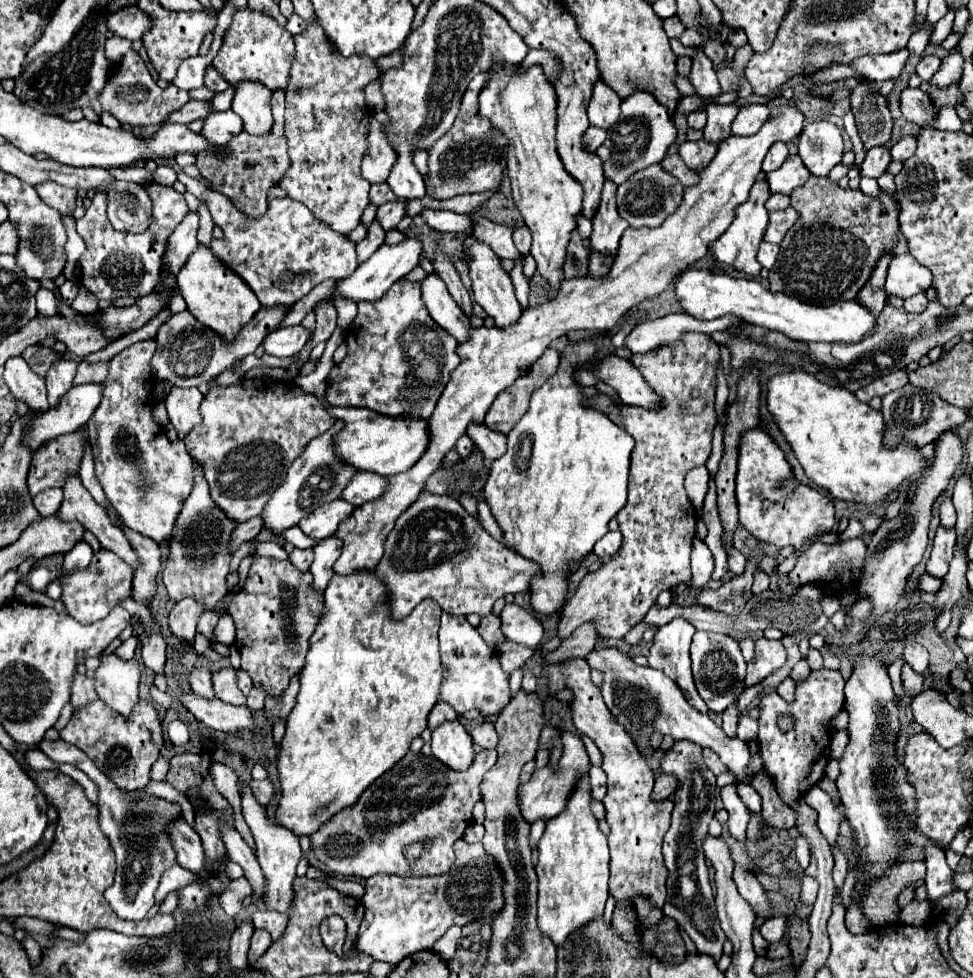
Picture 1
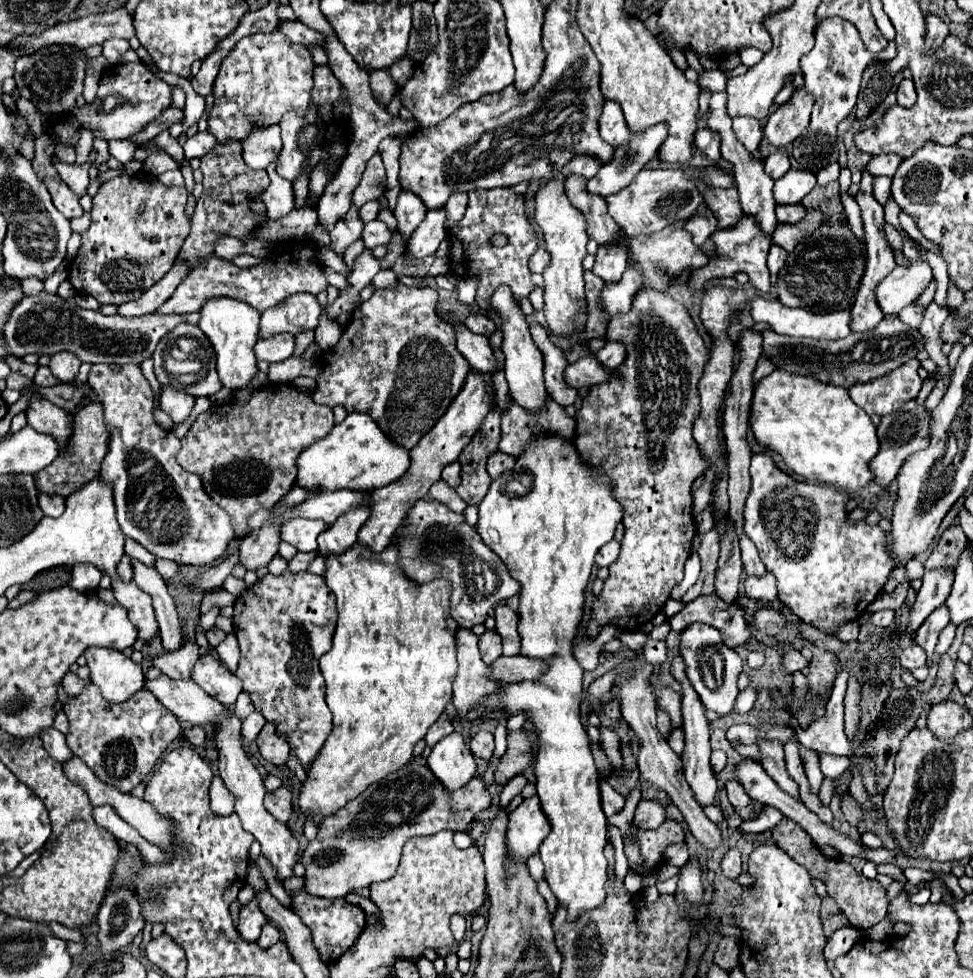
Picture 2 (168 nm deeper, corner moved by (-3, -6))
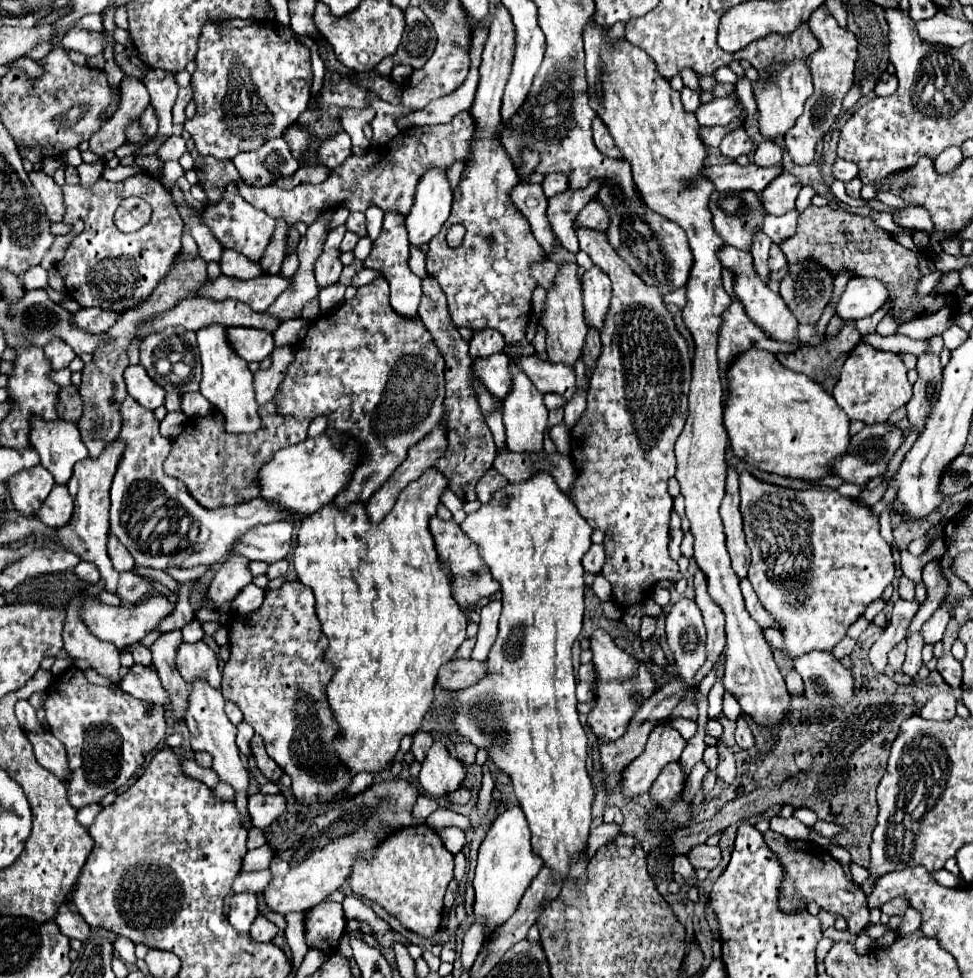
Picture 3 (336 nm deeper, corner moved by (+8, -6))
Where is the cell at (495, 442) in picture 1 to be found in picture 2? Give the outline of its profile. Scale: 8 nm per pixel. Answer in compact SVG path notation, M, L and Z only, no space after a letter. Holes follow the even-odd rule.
M498 451L488 459L486 471L492 475L492 479L498 479L498 475L502 475L502 471L508 471L510 467L514 467L514 459L510 459L510 455L502 455Z

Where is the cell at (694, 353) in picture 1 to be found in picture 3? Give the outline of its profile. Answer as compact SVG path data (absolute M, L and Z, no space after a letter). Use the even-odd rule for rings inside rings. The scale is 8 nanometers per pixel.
M579 227L579 247L601 267L613 281L613 297L607 311L607 319L601 331L601 355L597 369L591 375L587 409L571 429L571 461L577 469L577 479L569 491L571 501L593 527L605 531L605 565L601 575L611 583L611 597L619 609L649 599L653 587L661 579L675 579L679 575L677 561L669 555L669 515L673 509L673 497L667 491L667 483L675 477L677 463L673 445L681 435L687 419L687 395L691 383L691 359L685 337L677 331L669 309L663 303L657 287L643 283L639 275L631 271L625 259L613 251L605 231Z

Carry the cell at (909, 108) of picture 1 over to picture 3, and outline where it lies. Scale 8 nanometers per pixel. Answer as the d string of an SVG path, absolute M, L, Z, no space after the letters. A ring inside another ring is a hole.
M889 73L881 75L881 79L879 79L877 87L875 87L875 95L887 97L887 95L893 95L895 91L897 91L897 77L889 75Z

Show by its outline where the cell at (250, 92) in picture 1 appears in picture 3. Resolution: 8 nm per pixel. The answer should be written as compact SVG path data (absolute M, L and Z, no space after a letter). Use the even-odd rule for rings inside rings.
M281 137L267 139L257 151L235 155L233 163L247 185L259 187L269 185L269 181L275 177L291 175L295 169L299 169L297 161L287 149L287 143Z

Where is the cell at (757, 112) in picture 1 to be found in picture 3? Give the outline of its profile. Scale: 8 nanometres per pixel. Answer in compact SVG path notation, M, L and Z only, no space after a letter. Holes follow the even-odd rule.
M737 127L735 131L731 131L731 133L725 135L725 139L721 141L719 149L721 149L721 153L725 157L735 159L739 155L747 155L753 149L753 141L749 139L745 127Z

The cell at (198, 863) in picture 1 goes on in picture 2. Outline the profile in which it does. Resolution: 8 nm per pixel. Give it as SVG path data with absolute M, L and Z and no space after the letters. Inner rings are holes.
M74 757L74 759L70 759L70 763L64 763L62 765L64 767L64 775L72 781L72 783L78 783L86 793L88 793L88 797L92 799L92 805L112 805L114 809L116 809L116 813L126 821L126 823L130 823L142 837L146 837L150 843L154 843L154 845L158 845L160 849L164 849L164 847L170 847L170 839L174 839L174 823L170 823L170 819L166 819L166 817L162 817L160 813L156 813L156 809L150 805L150 803L146 803L144 799L138 799L138 797L134 797L134 795L128 795L128 793L122 793L122 791L118 791L116 787L110 787L110 785L106 785L106 783L100 783L98 779L96 779L96 775L86 767L86 763L82 763L82 759L78 759L78 757Z

